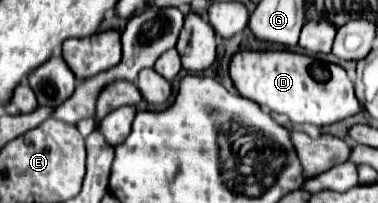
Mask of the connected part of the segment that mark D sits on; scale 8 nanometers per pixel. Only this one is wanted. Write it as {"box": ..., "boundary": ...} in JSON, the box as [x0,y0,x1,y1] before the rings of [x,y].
{"box":[230,51,362,125],"boundary":[[[240,51],[232,57],[230,61],[230,77],[240,91],[242,97],[258,103],[262,109],[272,111],[272,113],[282,113],[290,119],[294,125],[310,123],[310,125],[332,125],[342,119],[348,119],[352,115],[358,115],[362,111],[362,105],[358,103],[354,95],[354,85],[346,71],[340,65],[324,65],[324,81],[316,81],[310,75],[310,67],[314,65],[314,59],[308,55],[298,55],[298,53],[288,53],[288,51]]]}

